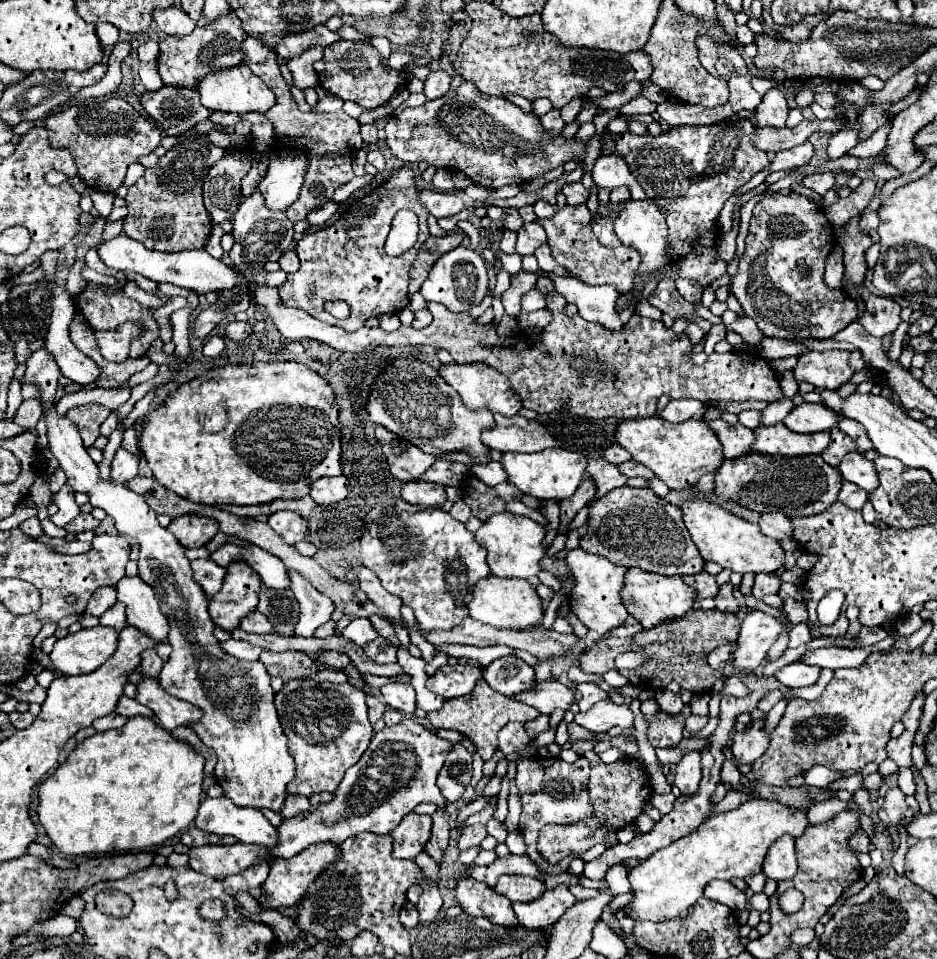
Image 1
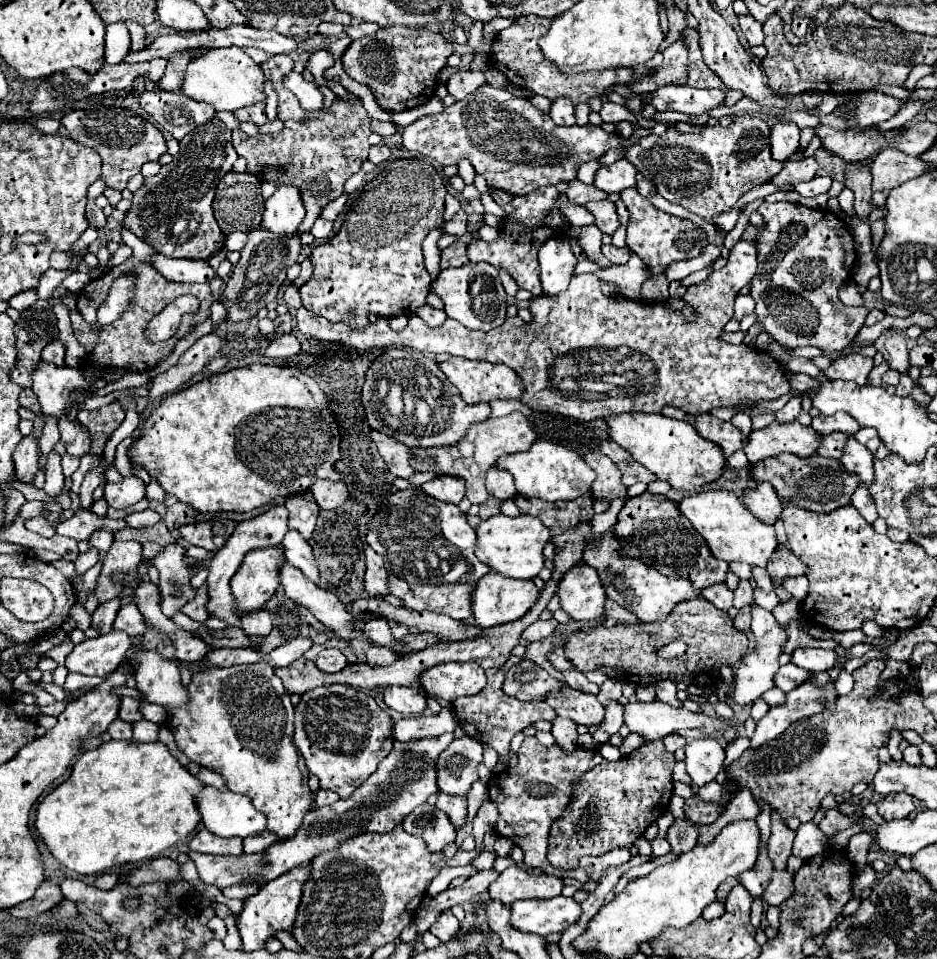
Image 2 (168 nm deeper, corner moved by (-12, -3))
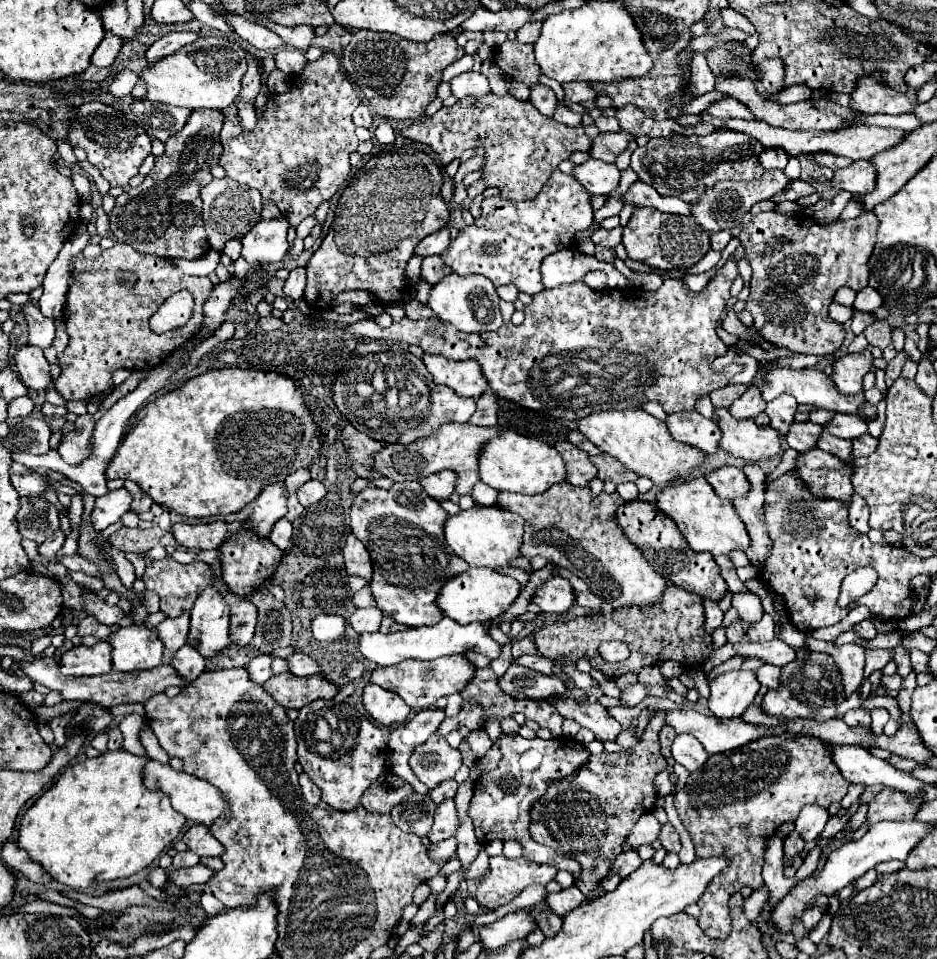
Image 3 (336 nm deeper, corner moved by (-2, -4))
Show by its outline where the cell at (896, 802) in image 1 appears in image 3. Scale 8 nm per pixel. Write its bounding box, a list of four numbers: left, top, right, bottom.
[867,790,919,824]

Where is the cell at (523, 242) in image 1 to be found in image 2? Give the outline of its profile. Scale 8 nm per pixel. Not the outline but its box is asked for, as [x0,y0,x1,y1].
[539,237,577,295]

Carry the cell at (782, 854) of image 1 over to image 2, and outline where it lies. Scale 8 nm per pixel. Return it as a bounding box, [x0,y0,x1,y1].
[791,821,829,861]

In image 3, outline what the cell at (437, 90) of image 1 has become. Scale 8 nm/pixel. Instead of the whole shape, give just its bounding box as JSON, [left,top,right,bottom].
[449,70,491,98]

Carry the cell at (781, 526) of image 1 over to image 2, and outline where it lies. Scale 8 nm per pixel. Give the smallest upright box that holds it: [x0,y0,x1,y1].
[743,485,781,525]

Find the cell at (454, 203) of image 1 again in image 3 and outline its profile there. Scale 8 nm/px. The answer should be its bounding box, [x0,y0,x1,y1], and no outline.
[415,228,451,258]

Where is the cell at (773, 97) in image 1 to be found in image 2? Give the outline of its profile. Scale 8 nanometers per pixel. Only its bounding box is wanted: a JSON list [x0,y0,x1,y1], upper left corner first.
[771,121,799,161]

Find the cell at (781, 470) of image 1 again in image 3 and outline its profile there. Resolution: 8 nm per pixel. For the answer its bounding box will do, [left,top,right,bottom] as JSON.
[795,448,853,502]

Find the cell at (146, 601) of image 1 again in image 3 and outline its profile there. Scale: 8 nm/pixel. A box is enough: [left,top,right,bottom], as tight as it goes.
[171,644,205,684]

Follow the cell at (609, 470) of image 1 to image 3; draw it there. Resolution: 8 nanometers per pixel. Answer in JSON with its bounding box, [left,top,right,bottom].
[555,440,597,486]

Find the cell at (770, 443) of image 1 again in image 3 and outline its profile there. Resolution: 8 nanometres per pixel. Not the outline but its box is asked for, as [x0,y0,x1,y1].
[713,408,781,462]

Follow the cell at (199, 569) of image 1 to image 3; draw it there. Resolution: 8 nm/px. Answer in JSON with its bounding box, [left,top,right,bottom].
[157,614,189,664]

